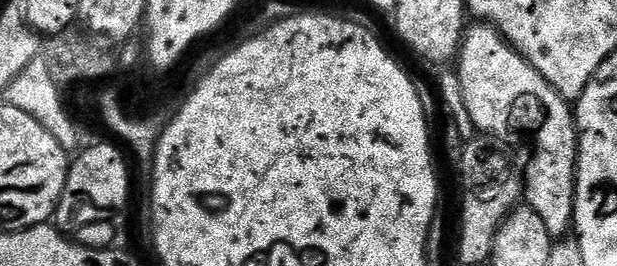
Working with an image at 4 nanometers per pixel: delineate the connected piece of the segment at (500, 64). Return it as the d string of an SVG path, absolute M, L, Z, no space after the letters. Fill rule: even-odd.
M474 22L465 29L462 38L462 47L458 49L456 57L456 65L458 64L458 73L456 79L458 88L462 91L462 104L468 106L468 114L472 118L475 129L479 133L482 132L486 136L499 136L500 139L506 140L509 136L522 136L527 132L528 135L534 136L534 153L530 156L530 161L526 164L526 176L524 172L524 200L532 209L536 210L536 214L540 214L540 218L544 218L544 226L548 226L551 237L559 238L567 231L571 231L574 222L574 177L578 171L578 129L576 127L576 116L572 111L571 105L560 94L556 94L556 90L548 82L544 82L544 78L539 74L532 65L518 53L515 48L506 41L506 39L498 33L497 28L492 24L485 22Z

